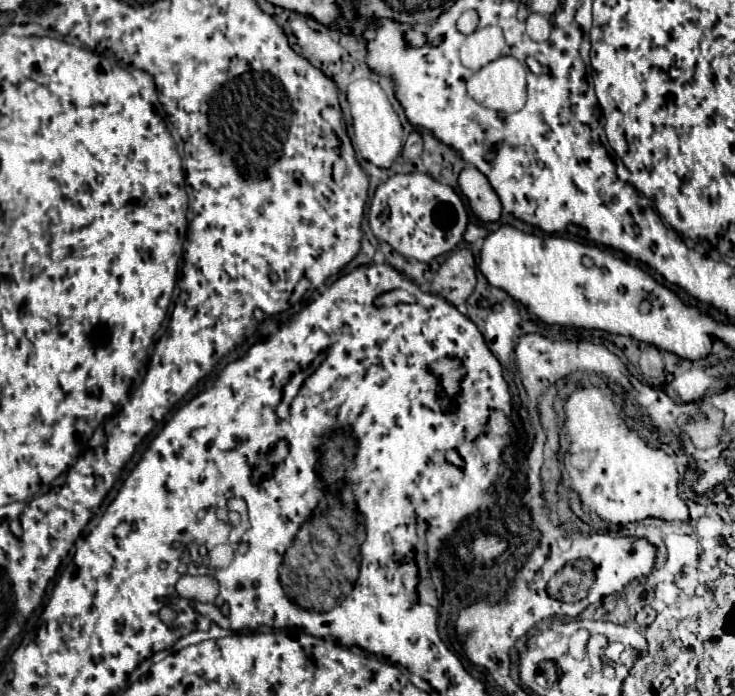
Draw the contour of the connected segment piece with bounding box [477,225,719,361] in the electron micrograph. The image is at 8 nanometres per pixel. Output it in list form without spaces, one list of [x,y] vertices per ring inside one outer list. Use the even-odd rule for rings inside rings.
[[[503,225],[485,237],[477,267],[493,287],[503,289],[519,305],[527,307],[537,319],[541,319],[547,325],[561,325],[575,329],[603,329],[613,335],[625,335],[637,341],[651,343],[657,349],[675,353],[677,357],[687,361],[697,361],[707,357],[711,351],[711,343],[715,339],[713,331],[719,329],[719,325],[709,315],[701,313],[695,307],[685,305],[671,289],[659,285],[643,269],[613,257],[606,249],[590,243],[580,243],[565,236],[529,235],[511,225]],[[643,301],[651,303],[649,313],[641,313],[639,305]]]

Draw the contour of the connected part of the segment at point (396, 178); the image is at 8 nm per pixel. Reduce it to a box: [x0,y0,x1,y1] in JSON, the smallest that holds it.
[369,173,467,261]

